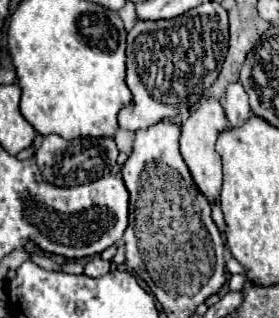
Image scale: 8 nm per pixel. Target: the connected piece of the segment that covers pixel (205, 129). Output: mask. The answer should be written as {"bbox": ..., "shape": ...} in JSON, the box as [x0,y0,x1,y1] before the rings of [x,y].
{"bbox":[181,96,229,202],"shape":[[[213,96],[199,100],[197,108],[189,114],[187,122],[181,126],[181,154],[183,154],[183,160],[187,162],[195,184],[199,186],[199,190],[211,202],[215,202],[219,198],[219,190],[221,190],[221,158],[215,150],[215,142],[217,142],[217,136],[227,128],[229,128],[229,120],[223,112],[223,106]]]}

